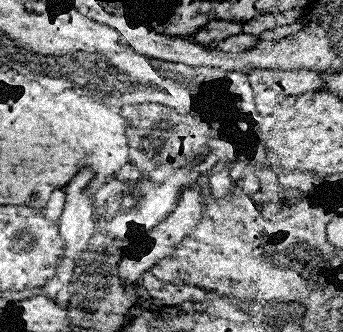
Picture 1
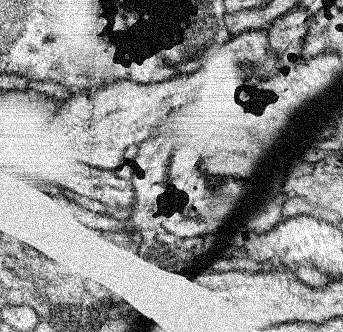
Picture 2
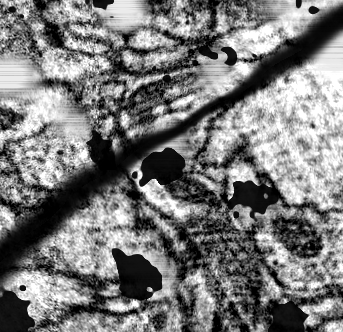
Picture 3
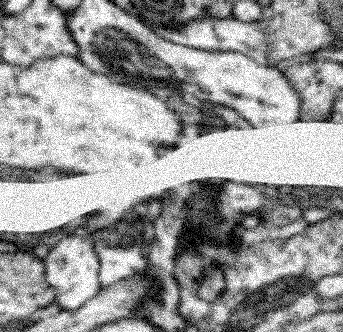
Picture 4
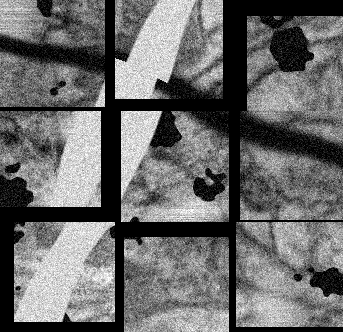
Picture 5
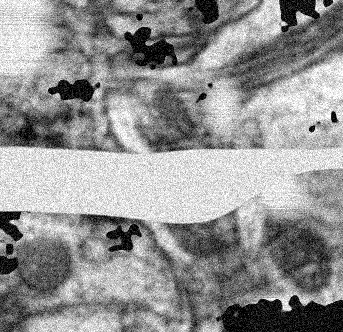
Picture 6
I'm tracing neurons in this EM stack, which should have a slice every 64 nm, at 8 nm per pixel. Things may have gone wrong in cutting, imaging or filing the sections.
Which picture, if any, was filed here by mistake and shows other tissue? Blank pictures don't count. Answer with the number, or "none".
none

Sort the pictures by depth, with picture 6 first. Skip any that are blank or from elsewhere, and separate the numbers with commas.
6, 3, 1, 5, 4, 2

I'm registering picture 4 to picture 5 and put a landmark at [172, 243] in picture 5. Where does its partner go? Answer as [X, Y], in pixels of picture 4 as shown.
[218, 291]

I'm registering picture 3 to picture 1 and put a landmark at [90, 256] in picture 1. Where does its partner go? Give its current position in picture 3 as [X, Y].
[229, 245]

